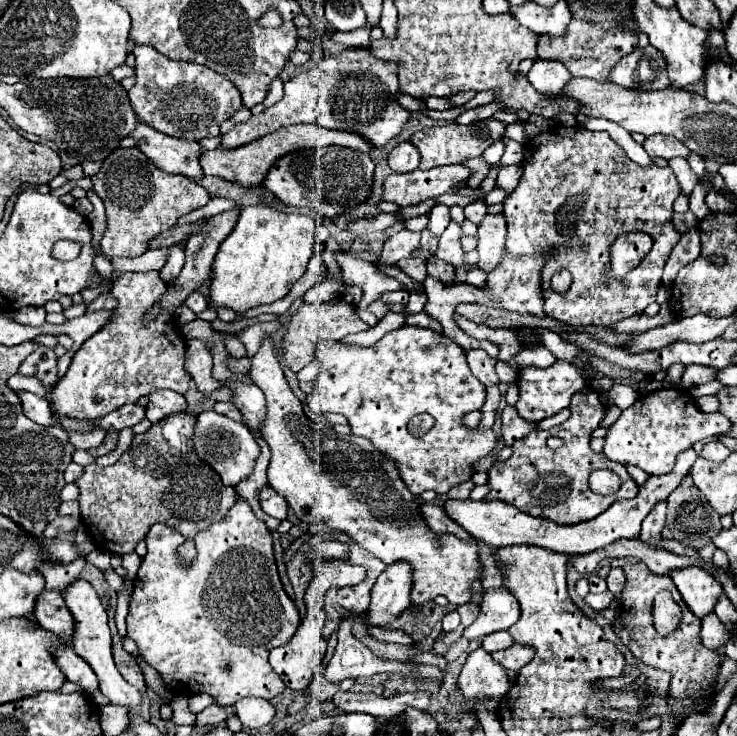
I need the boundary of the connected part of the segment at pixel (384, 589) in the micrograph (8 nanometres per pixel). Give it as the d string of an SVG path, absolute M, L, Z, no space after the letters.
M406 562L390 564L372 586L372 600L366 614L368 626L386 628L410 604L410 588L412 588L412 566Z

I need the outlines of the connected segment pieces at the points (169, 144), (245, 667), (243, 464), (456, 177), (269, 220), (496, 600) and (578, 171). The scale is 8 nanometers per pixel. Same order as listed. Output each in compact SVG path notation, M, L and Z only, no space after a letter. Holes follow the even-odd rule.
M144 122L136 126L132 136L136 138L136 146L160 170L170 174L182 174L196 182L204 176L204 172L200 170L200 154L204 154L204 148L198 142L164 136Z
M238 500L220 522L214 522L194 536L198 556L190 568L182 568L178 564L176 548L184 540L186 538L182 534L172 532L166 524L154 524L146 534L144 542L148 546L148 554L142 558L142 566L134 580L130 612L126 616L128 638L136 642L140 656L162 676L166 688L174 696L206 692L220 706L232 706L246 696L270 700L282 694L286 686L272 670L268 654L272 648L290 642L300 616L294 602L282 588L270 530L254 516L246 502Z
M214 410L196 416L192 442L198 458L202 462L208 462L220 474L226 486L238 486L242 480L246 480L254 472L254 462L260 456L260 446L256 444L250 430L244 424L230 420L228 416L222 416Z
M438 166L432 170L414 170L406 174L392 174L384 182L384 200L398 204L400 208L410 204L420 204L428 198L438 198L442 194L452 194L458 186L466 184L472 170L456 166Z
M248 206L240 212L234 232L220 244L212 266L210 304L244 314L260 304L284 298L306 272L314 248L314 220L304 214L284 214L268 206Z
M488 588L480 604L480 614L472 626L464 630L468 640L482 638L486 634L508 630L520 618L520 606L506 588Z
M554 126L552 130L536 136L526 144L522 178L518 188L504 200L504 216L508 222L506 250L512 256L532 256L544 248L556 248L558 254L548 256L544 270L540 272L540 284L544 290L544 314L556 318L570 326L608 326L620 322L628 316L642 314L644 308L656 300L656 292L662 282L662 268L680 240L680 232L672 222L672 204L680 194L678 180L672 168L658 166L638 166L632 162L622 146L618 146L608 132L590 132L582 126ZM646 230L654 246L646 254L644 264L636 268L636 278L612 278L608 274L610 266L610 244L618 234ZM560 268L570 270L574 282L566 294L558 294L550 288L550 278Z

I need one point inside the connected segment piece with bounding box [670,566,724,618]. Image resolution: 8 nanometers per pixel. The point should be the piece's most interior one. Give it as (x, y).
(700, 591)

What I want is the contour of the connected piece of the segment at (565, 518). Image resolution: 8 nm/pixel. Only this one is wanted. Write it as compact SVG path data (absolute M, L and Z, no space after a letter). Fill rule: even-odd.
M584 388L572 396L570 402L570 422L568 428L560 434L560 438L566 442L558 450L550 450L544 440L544 432L538 430L536 434L528 434L528 438L520 438L520 442L514 442L514 454L512 458L504 462L496 462L492 466L490 474L490 488L492 492L486 496L486 500L500 500L506 504L516 506L518 510L530 514L548 518L556 524L578 524L596 518L604 510L608 510L616 500L634 498L638 494L638 484L632 480L632 476L626 472L622 464L614 464L604 454L596 454L590 448L590 428L584 422L578 420L602 420L606 416L604 406L600 406L600 394L594 388ZM592 470L612 470L620 476L622 484L616 494L602 496L594 494L588 486L588 476Z

